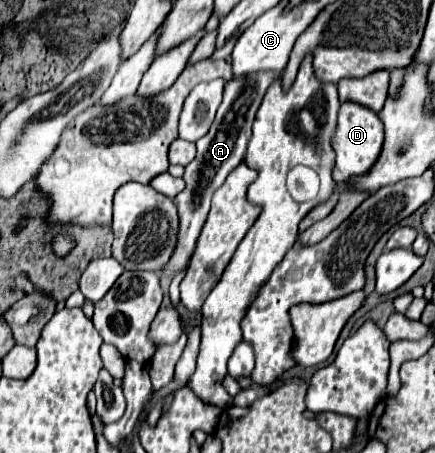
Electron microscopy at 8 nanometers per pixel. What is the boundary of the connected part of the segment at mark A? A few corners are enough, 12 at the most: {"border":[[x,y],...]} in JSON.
{"border":[[275,73],[225,83],[211,131],[185,167],[173,257],[187,267],[211,197],[243,161]]}

